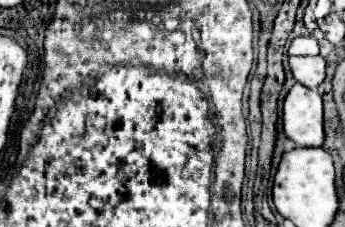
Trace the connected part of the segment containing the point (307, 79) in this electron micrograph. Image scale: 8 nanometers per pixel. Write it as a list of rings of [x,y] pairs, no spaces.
[[[316,55],[316,57],[290,57],[290,69],[292,69],[294,79],[310,89],[316,89],[326,77],[326,61],[320,55]]]

